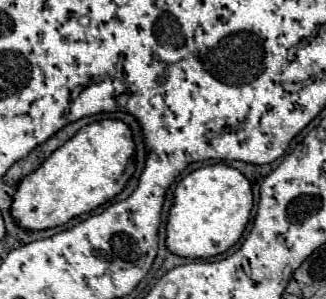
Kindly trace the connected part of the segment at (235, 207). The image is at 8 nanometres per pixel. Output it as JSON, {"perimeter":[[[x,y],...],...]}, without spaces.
{"perimeter":[[[223,163],[195,169],[183,177],[175,189],[173,207],[167,221],[167,249],[175,255],[191,259],[207,259],[225,253],[243,235],[251,207],[251,183],[241,171]]]}

